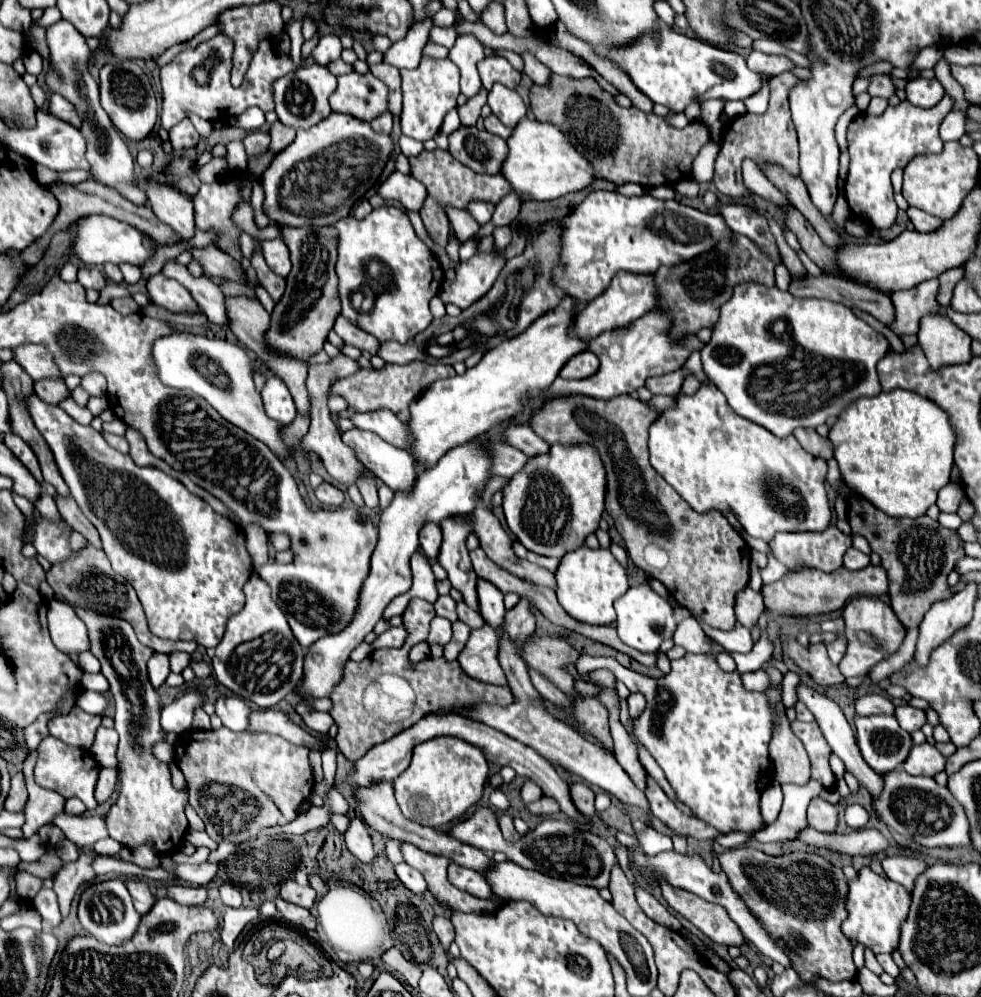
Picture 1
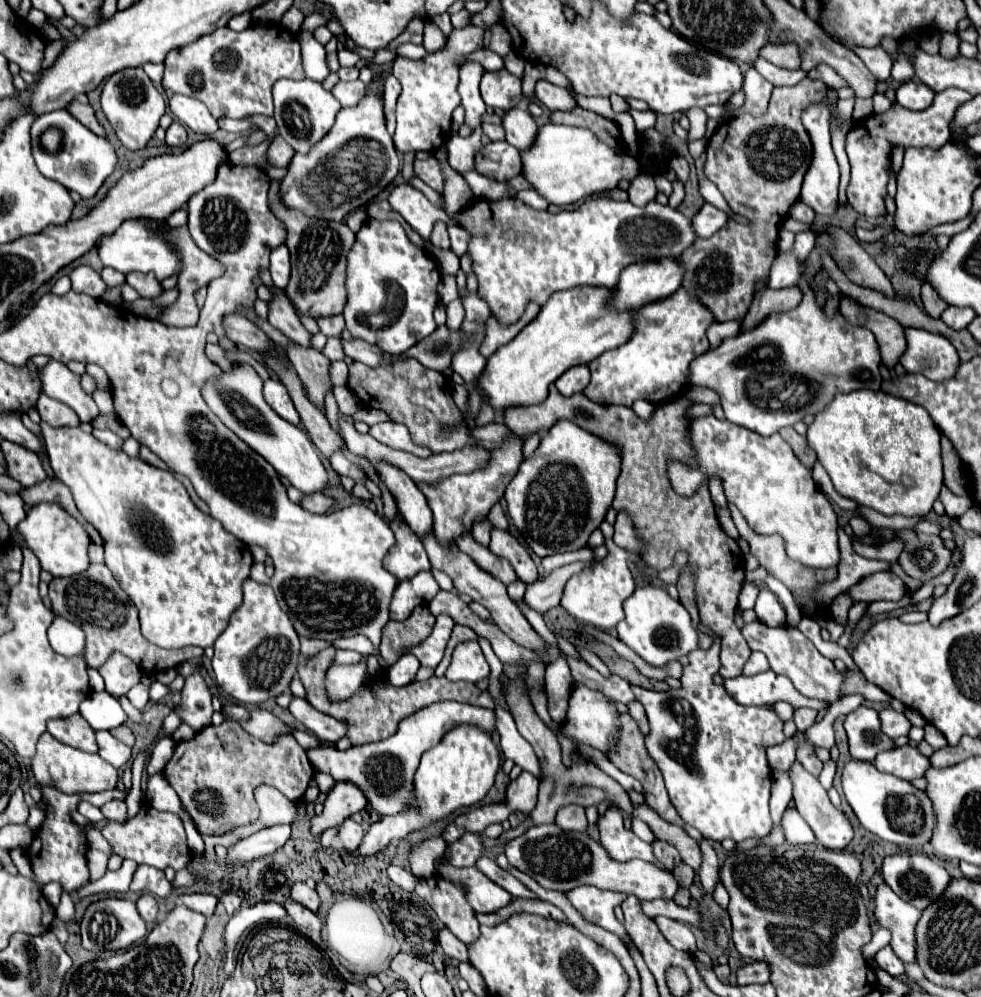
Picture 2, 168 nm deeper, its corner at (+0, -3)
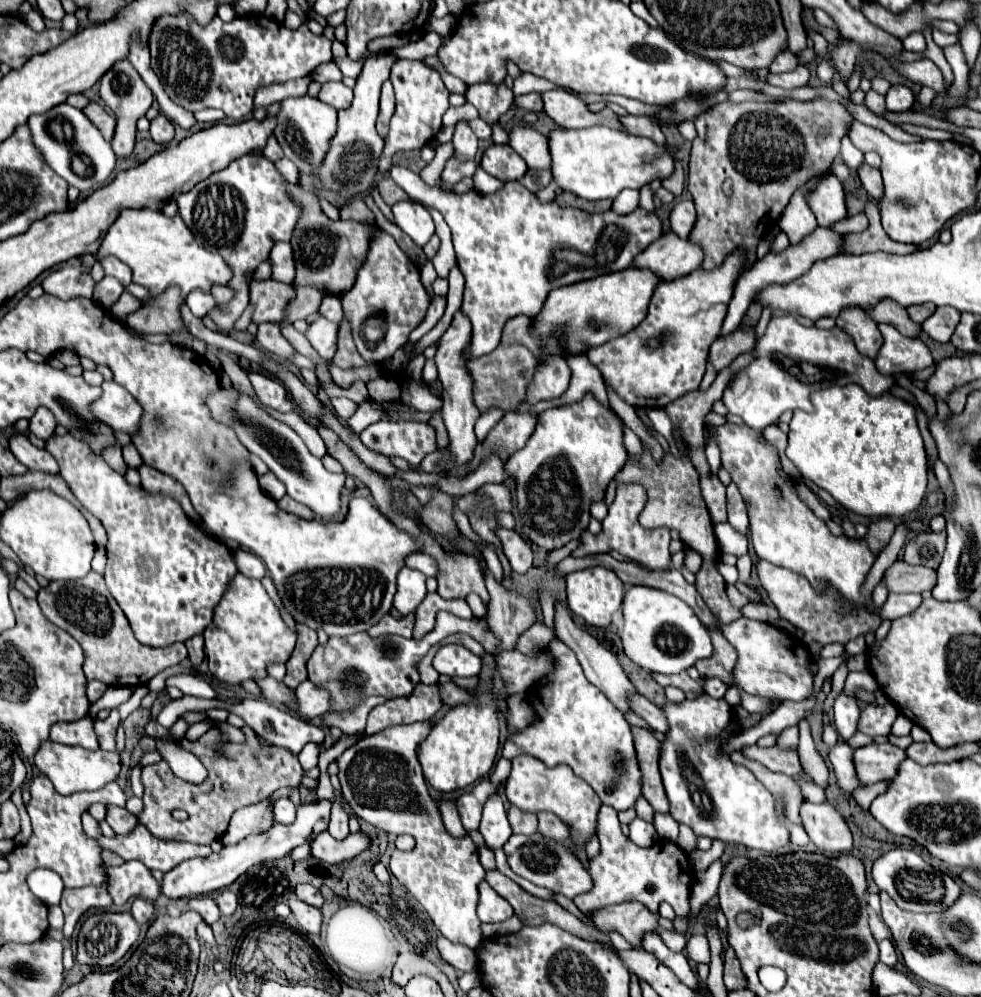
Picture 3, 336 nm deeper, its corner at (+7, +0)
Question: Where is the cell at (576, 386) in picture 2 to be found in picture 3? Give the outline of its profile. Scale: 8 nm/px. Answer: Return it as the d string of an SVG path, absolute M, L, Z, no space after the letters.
M550 358L544 366L538 366L528 392L530 404L562 396L570 384L570 376L572 372L562 358Z

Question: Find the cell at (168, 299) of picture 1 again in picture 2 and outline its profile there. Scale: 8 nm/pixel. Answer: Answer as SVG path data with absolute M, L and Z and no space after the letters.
M131 271L131 273L125 275L125 281L127 281L127 285L131 285L145 299L151 299L151 297L157 297L159 293L163 293L161 283L157 279L153 279L153 275L149 275L149 273Z

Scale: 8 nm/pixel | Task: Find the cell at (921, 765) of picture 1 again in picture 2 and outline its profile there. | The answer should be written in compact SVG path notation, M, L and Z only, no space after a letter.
M903 745L903 747L879 753L873 759L873 765L879 771L885 771L909 781L909 779L921 777L929 769L931 763L913 745Z

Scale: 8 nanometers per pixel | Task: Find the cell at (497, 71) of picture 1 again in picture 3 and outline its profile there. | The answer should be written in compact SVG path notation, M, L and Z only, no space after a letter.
M482 82L482 84L468 86L466 100L478 108L482 120L492 124L498 122L498 118L512 108L514 94L504 82L502 84Z

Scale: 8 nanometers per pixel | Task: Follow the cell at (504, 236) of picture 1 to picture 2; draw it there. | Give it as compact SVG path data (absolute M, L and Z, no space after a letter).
M449 223L447 229L449 229L449 239L451 239L451 251L453 251L457 257L461 257L461 255L465 253L465 249L467 249L469 233L467 233L465 229L453 225L453 223Z

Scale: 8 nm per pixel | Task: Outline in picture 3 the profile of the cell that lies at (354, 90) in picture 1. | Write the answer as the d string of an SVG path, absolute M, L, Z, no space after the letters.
M326 82L326 84L322 84L318 98L322 102L334 106L336 110L342 110L352 104L352 88L348 88L342 82Z

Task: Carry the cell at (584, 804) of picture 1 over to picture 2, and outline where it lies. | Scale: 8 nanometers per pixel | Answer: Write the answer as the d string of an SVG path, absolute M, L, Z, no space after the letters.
M563 805L557 811L555 825L559 825L563 831L585 831L587 819L585 819L585 807L581 805Z

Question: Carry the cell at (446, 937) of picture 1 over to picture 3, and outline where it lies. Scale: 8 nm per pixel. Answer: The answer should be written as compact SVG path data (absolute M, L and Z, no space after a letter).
M438 936L438 950L442 954L442 958L452 964L454 968L462 970L462 972L474 972L478 962L476 962L476 954L472 948L462 946L462 944L454 944L450 940L446 940L444 936Z

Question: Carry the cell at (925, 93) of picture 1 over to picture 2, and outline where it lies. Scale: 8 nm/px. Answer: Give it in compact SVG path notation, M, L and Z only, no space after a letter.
M907 81L897 89L897 103L905 109L915 109L915 111L925 109L933 103L933 97L935 93L917 81Z

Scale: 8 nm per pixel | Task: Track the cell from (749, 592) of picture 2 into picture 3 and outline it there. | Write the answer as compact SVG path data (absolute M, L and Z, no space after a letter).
M745 554L738 558L737 560L737 569L739 571L739 582L747 584L747 581L750 578L750 571L752 569L752 559L748 554Z

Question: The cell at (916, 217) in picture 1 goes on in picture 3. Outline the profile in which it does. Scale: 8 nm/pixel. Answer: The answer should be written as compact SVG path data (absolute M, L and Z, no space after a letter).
M864 163L858 169L857 174L862 187L865 188L871 196L876 197L876 200L879 200L882 197L882 190L884 189L880 170Z

